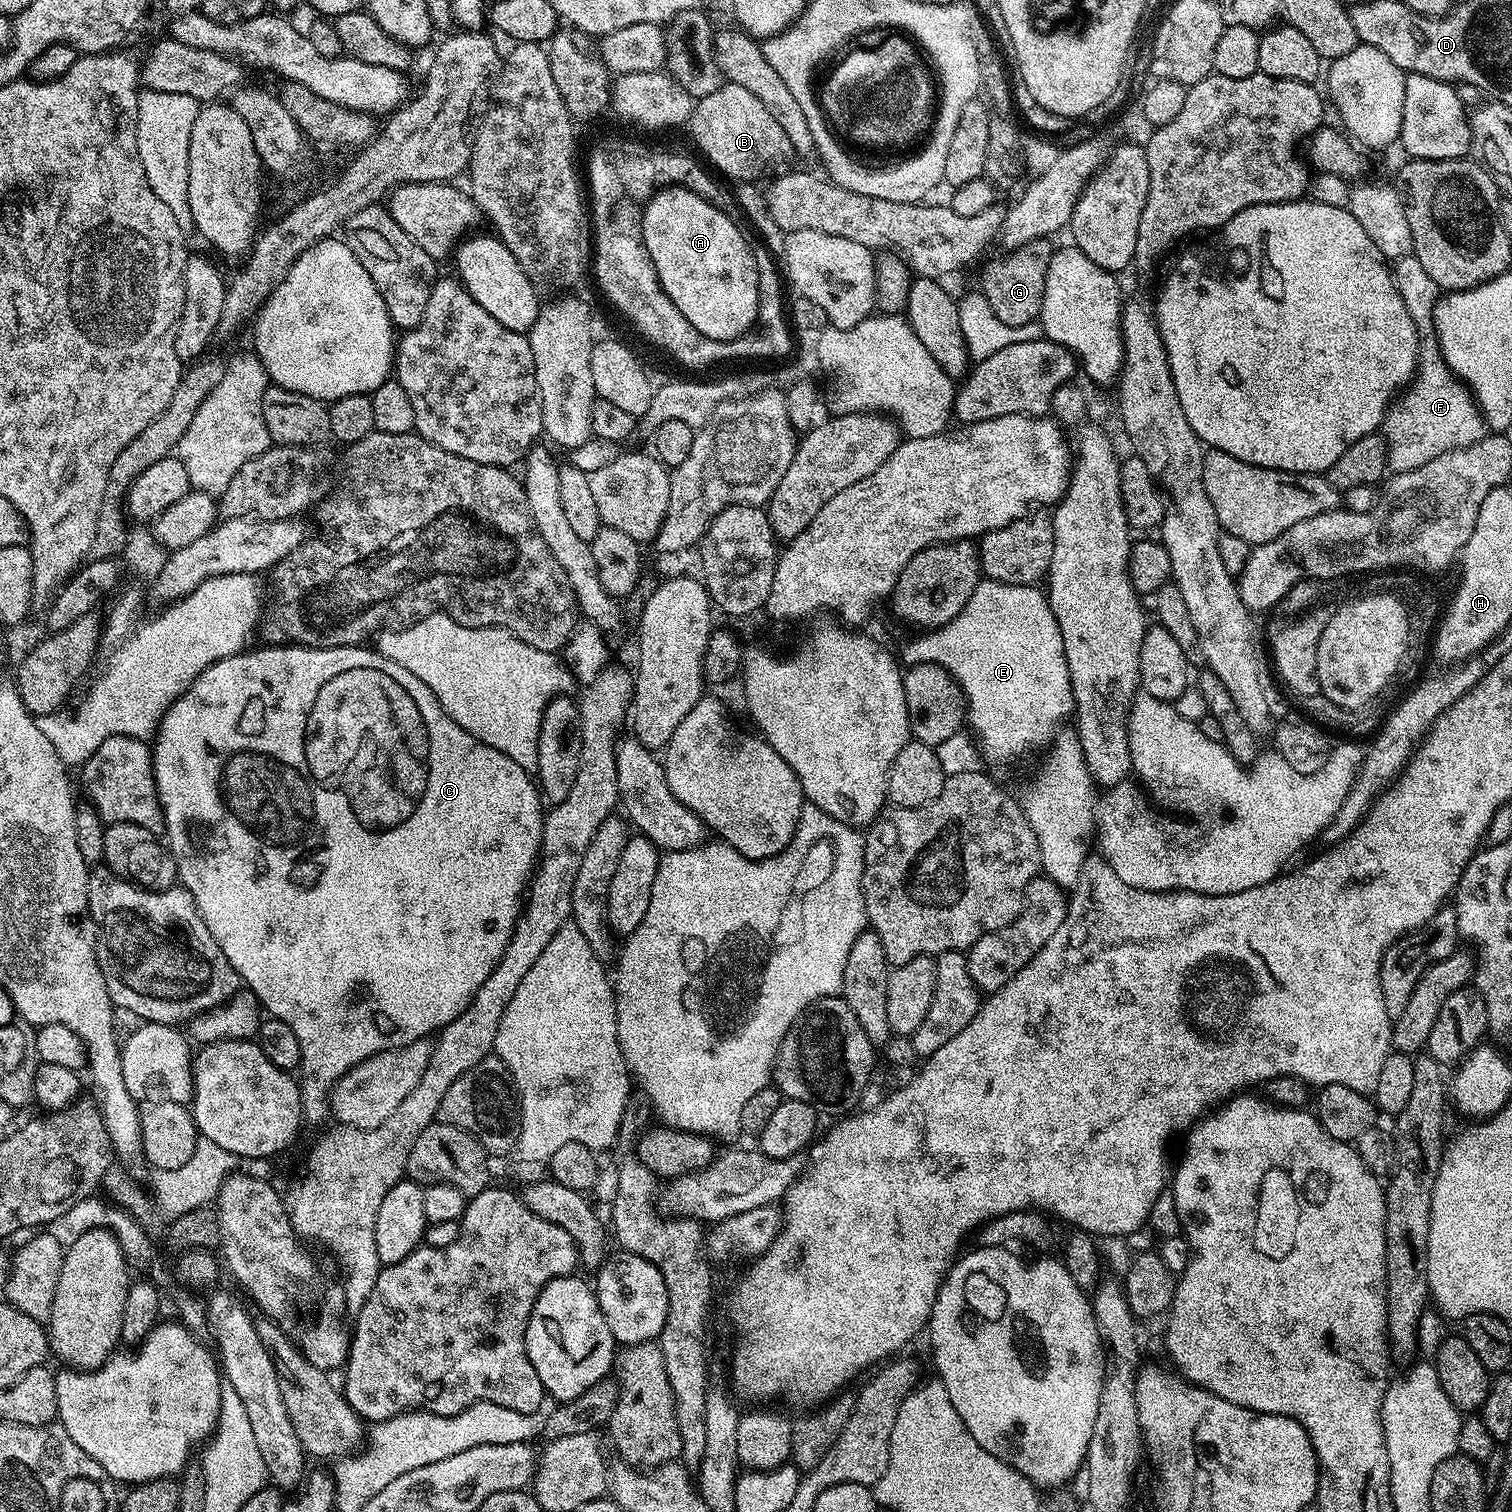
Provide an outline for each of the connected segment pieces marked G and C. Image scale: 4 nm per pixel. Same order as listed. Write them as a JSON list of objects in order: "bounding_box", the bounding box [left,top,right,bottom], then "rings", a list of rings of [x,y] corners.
[{"bounding_box":[982,239,1054,328],"rings":[[[1051,239],[1031,240],[1022,247],[1009,251],[1008,256],[996,260],[984,272],[982,294],[990,302],[998,319],[1006,322],[1006,326],[1020,328],[1031,324],[1042,310],[1042,298],[1046,290],[1046,270],[1050,266],[1050,258],[1054,251]]]},{"bounding_box":[152,646,546,1121],"rings":[[[284,646],[288,648],[256,648],[227,656],[218,662],[211,664],[201,676],[197,676],[195,682],[166,709],[160,719],[160,725],[154,733],[152,750],[152,773],[156,779],[156,793],[160,799],[160,808],[164,812],[164,831],[167,847],[176,859],[176,874],[179,883],[194,898],[197,910],[202,914],[202,922],[206,922],[206,930],[214,934],[214,942],[226,954],[230,966],[239,974],[243,987],[256,995],[261,1009],[266,1010],[267,1015],[274,1020],[286,1022],[290,1030],[294,1030],[294,1038],[298,1038],[300,1047],[300,1059],[302,1061],[302,1073],[308,1079],[302,1088],[302,1116],[305,1121],[320,1120],[329,1115],[330,1108],[325,1097],[336,1081],[342,1079],[351,1068],[361,1064],[366,1058],[376,1056],[379,1052],[407,1048],[416,1040],[423,1040],[439,1033],[472,1000],[472,996],[490,978],[494,966],[502,958],[506,946],[512,937],[512,931],[516,929],[516,920],[522,911],[522,897],[530,883],[530,877],[534,871],[534,865],[540,855],[540,843],[542,842],[542,830],[544,829],[544,817],[546,804],[542,799],[542,793],[537,781],[514,758],[506,758],[498,750],[483,744],[478,738],[471,736],[458,722],[446,714],[444,707],[438,702],[438,698],[422,682],[422,678],[414,678],[406,666],[398,666],[398,662],[390,662],[375,647],[372,646],[345,646],[343,648],[306,648],[303,646]]]}]

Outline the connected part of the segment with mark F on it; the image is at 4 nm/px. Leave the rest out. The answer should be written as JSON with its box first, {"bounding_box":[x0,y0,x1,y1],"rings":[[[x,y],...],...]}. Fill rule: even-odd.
{"bounding_box":[1380,254,1488,473],"rings":[[[1414,254],[1403,256],[1396,260],[1392,266],[1395,285],[1405,303],[1406,310],[1410,313],[1410,318],[1415,322],[1417,332],[1422,335],[1419,358],[1416,363],[1416,373],[1412,377],[1411,383],[1401,393],[1401,396],[1389,407],[1388,413],[1380,427],[1381,435],[1387,445],[1388,466],[1393,473],[1409,472],[1424,466],[1438,455],[1449,453],[1450,450],[1462,449],[1466,446],[1474,445],[1483,440],[1487,435],[1488,427],[1484,421],[1484,416],[1480,408],[1473,399],[1472,393],[1465,387],[1463,381],[1457,380],[1450,371],[1448,363],[1440,352],[1440,345],[1437,337],[1432,335],[1435,329],[1435,308],[1439,303],[1440,289],[1437,283],[1423,269]]]}

